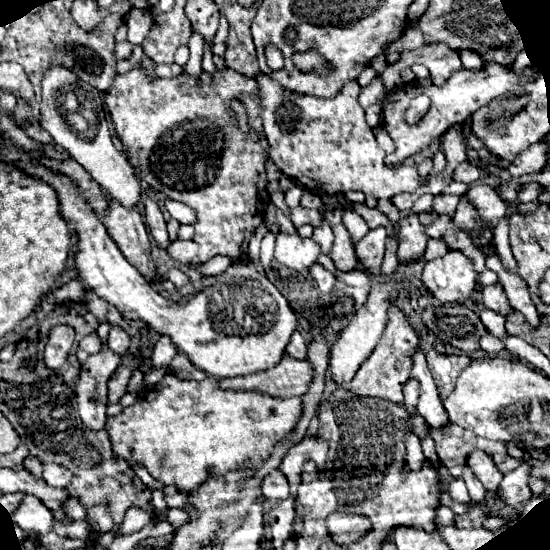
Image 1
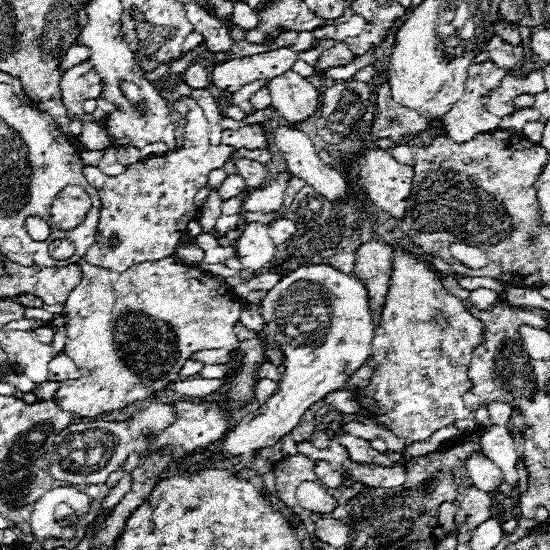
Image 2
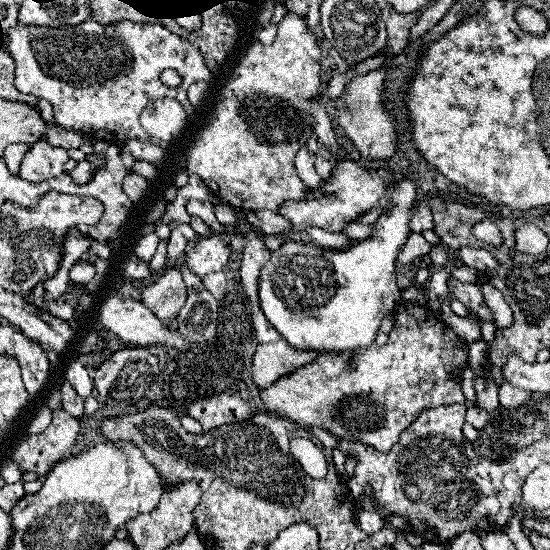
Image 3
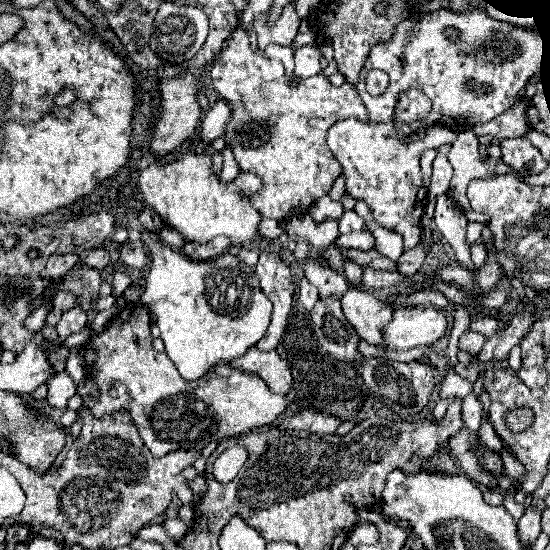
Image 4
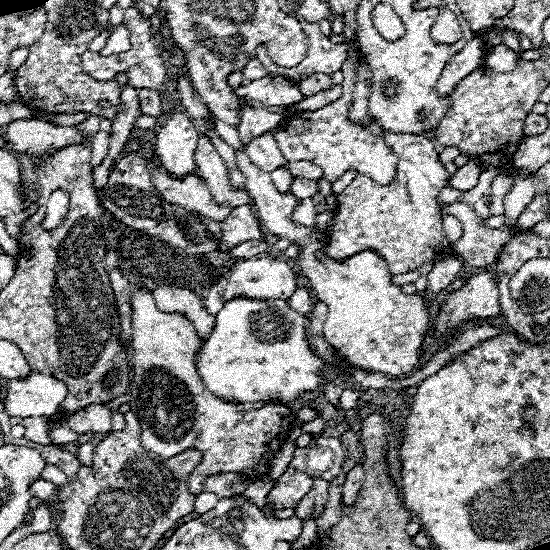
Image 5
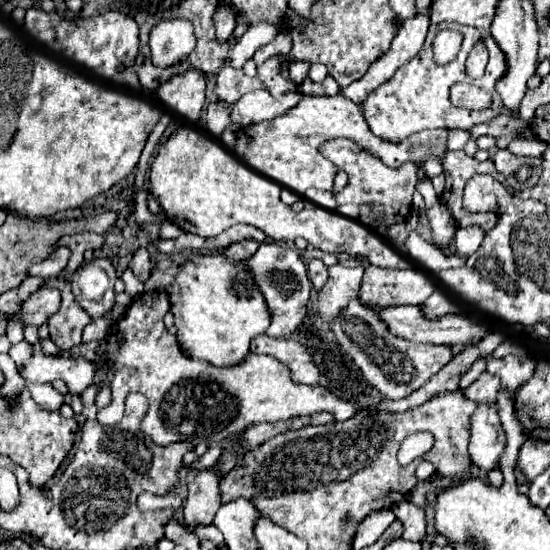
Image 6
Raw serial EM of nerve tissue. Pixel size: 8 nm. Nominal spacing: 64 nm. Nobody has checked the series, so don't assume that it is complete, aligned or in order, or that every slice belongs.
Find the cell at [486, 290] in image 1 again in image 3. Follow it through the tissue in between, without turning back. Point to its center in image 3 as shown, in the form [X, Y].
[71, 404]

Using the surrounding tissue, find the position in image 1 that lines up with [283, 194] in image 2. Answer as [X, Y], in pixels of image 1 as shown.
[357, 272]

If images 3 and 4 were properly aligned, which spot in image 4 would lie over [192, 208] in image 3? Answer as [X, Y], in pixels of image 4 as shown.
[328, 224]

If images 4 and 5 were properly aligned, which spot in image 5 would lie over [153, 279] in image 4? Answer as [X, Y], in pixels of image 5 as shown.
[309, 392]

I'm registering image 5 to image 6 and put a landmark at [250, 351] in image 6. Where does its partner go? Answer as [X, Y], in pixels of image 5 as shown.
[200, 336]

